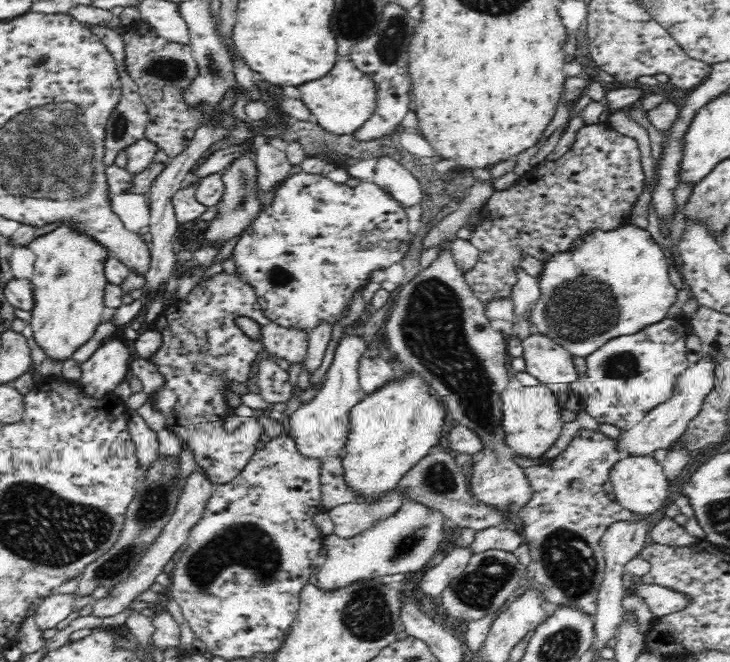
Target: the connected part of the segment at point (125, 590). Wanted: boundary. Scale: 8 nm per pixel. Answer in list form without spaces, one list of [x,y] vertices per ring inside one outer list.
[[[196,466],[196,470],[186,478],[186,485],[182,487],[172,518],[165,524],[162,532],[146,549],[146,552],[143,552],[140,562],[136,563],[136,568],[130,572],[128,578],[111,588],[110,596],[97,600],[96,604],[93,605],[92,616],[96,616],[96,618],[116,616],[127,610],[131,603],[136,601],[137,597],[140,597],[142,592],[150,589],[155,583],[157,576],[164,573],[164,566],[172,560],[172,556],[188,543],[187,538],[190,529],[202,518],[202,514],[206,510],[206,504],[208,504],[210,496],[214,494],[215,488],[216,484],[205,475],[203,468]]]

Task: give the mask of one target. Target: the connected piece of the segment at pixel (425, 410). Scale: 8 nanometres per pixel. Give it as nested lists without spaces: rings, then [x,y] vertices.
[[[418,373],[397,378],[368,394],[349,412],[349,433],[342,448],[346,484],[359,494],[360,503],[380,500],[398,486],[404,474],[434,450],[442,436],[446,415],[443,403]]]

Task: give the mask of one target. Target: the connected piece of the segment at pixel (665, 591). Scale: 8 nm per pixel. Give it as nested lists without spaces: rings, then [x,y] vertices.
[[[652,584],[636,585],[631,595],[642,598],[654,618],[685,610],[691,602],[687,594]]]

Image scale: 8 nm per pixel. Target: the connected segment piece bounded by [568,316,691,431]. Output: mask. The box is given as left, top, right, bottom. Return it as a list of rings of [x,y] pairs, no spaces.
[[[664,318],[656,324],[644,326],[636,334],[618,336],[608,340],[604,346],[600,346],[596,352],[585,357],[588,370],[576,382],[569,385],[578,395],[582,410],[585,410],[598,424],[612,424],[621,431],[632,428],[640,422],[645,414],[648,414],[655,406],[666,402],[672,396],[677,378],[680,377],[690,366],[686,359],[686,338],[690,334],[690,326],[687,320],[676,318]]]

